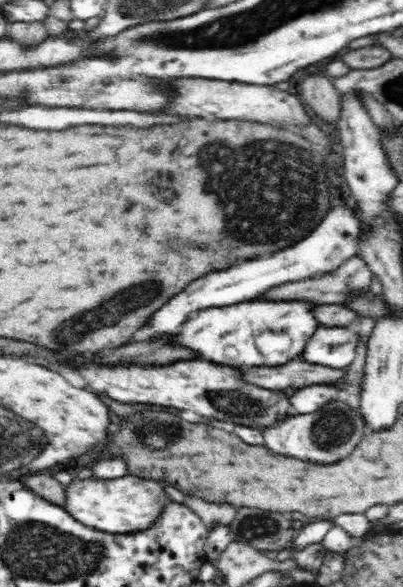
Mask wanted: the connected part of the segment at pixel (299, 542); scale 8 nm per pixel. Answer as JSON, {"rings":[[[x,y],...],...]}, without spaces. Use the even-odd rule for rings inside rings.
{"rings":[[[317,520],[305,523],[305,525],[297,531],[297,534],[288,548],[282,550],[264,550],[263,554],[269,559],[291,560],[295,558],[295,554],[306,546],[315,543],[321,543],[325,536],[329,533],[331,527],[335,524],[330,520]]]}

